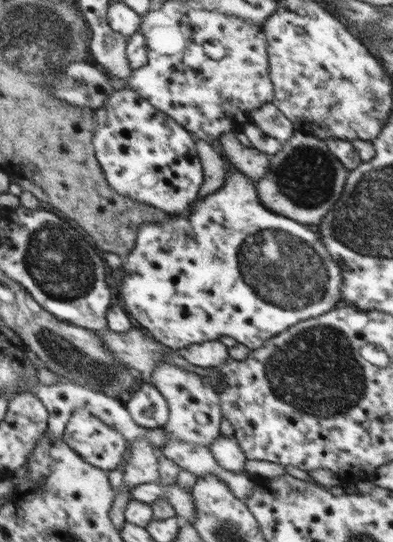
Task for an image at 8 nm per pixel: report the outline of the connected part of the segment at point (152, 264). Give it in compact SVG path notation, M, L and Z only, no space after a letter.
M220 137L210 141L210 145L228 164L226 183L211 195L196 200L188 214L186 211L170 214L162 222L140 227L136 244L123 261L126 276L117 284L118 293L126 304L124 311L131 313L140 326L148 329L164 346L183 348L228 335L254 350L296 323L336 307L344 279L340 265L326 251L316 228L304 227L268 209L258 198L252 180L222 153Z

